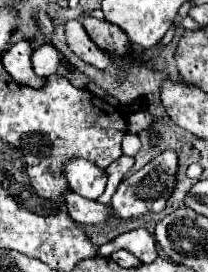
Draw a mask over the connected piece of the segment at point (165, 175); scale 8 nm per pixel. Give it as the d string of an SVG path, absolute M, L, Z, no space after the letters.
M166 150L166 152L158 154L142 170L138 170L132 176L122 180L116 194L112 196L114 214L120 218L138 218L138 216L146 216L146 214L160 214L166 208L170 194L174 192L176 174L178 174L178 152Z

